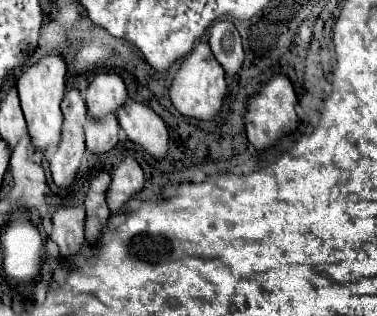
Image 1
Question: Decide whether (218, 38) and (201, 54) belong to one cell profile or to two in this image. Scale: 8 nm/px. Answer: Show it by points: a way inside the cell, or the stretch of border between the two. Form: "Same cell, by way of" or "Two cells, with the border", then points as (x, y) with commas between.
Two cells, with the border (206, 39), (217, 62), (223, 66), (227, 76)

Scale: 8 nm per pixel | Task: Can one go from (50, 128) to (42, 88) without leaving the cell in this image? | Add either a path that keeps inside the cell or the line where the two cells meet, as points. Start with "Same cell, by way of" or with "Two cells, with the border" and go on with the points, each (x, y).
Same cell, by way of (43, 108)

